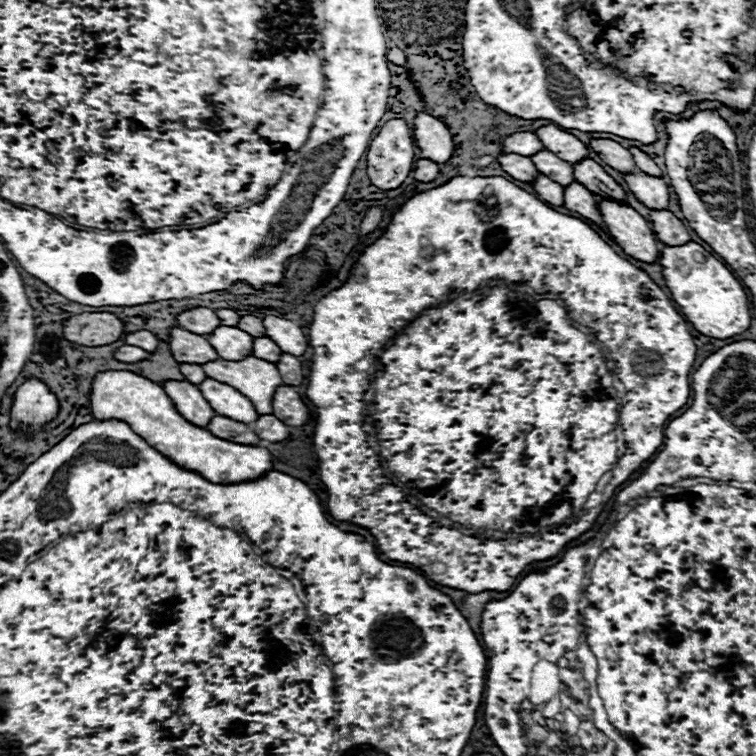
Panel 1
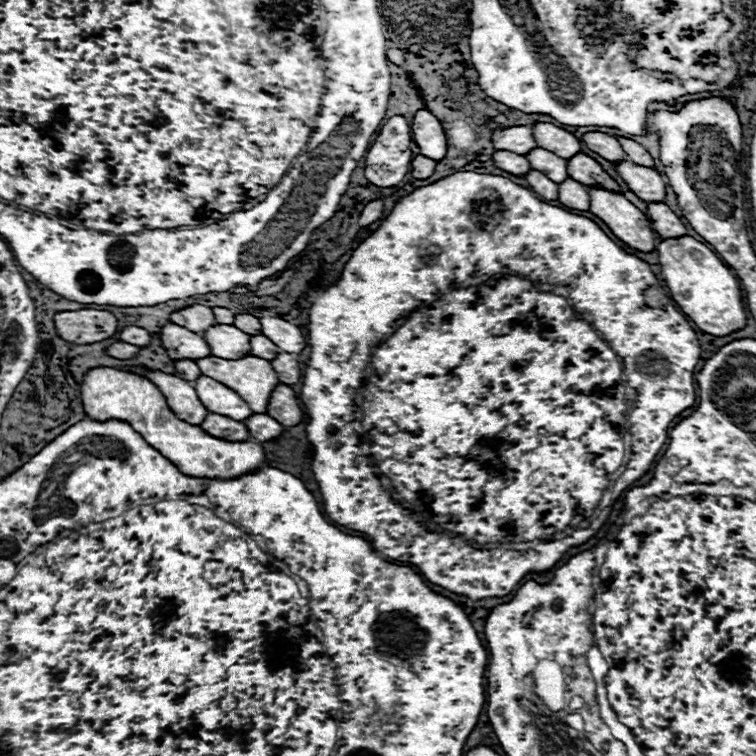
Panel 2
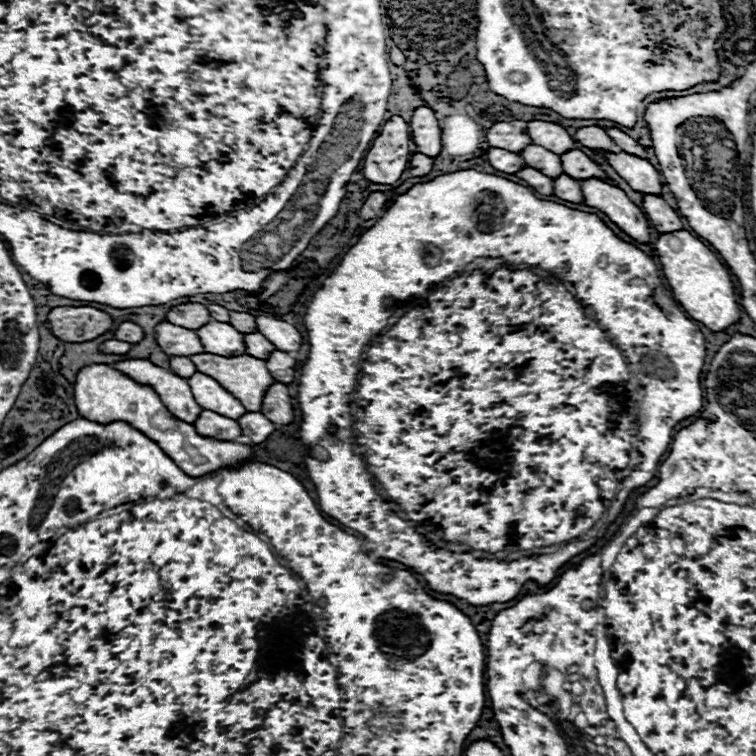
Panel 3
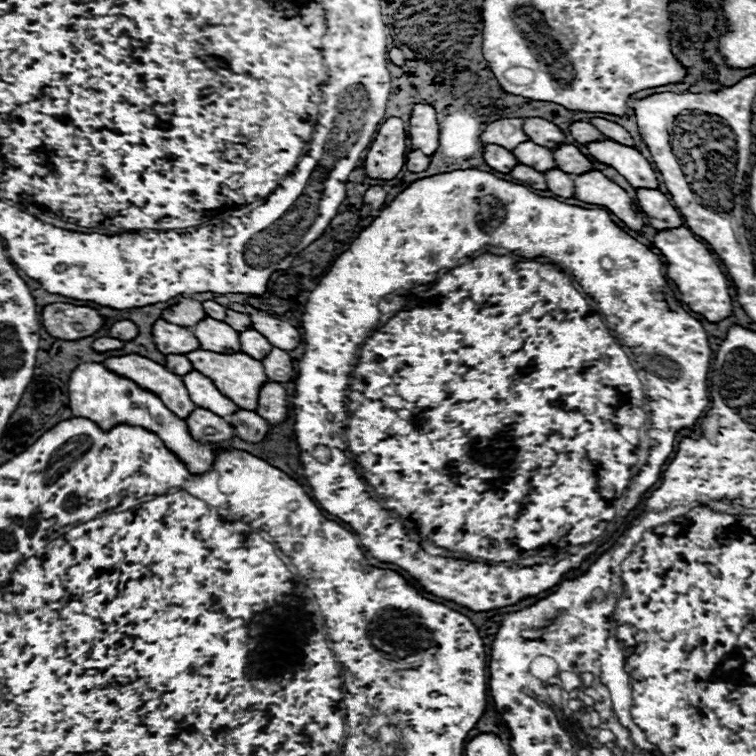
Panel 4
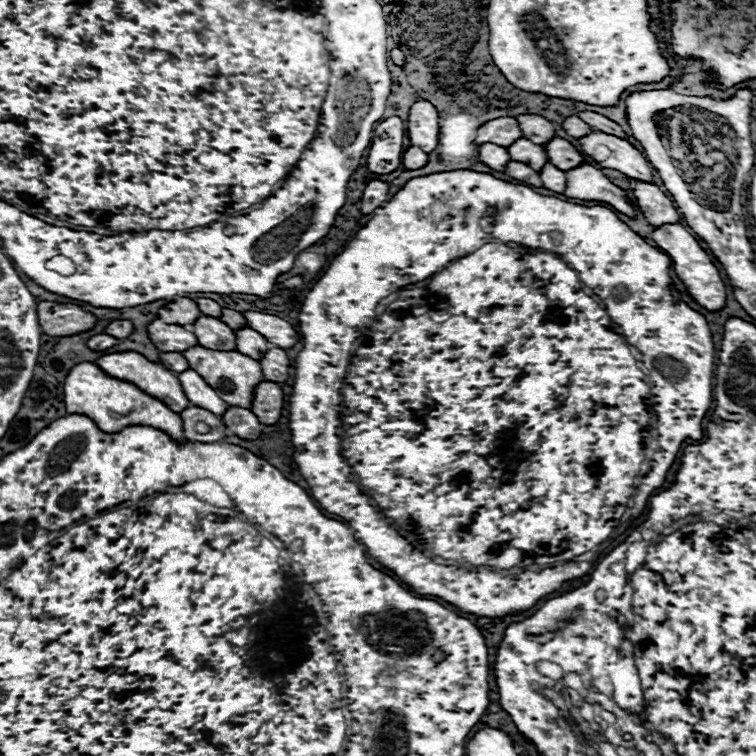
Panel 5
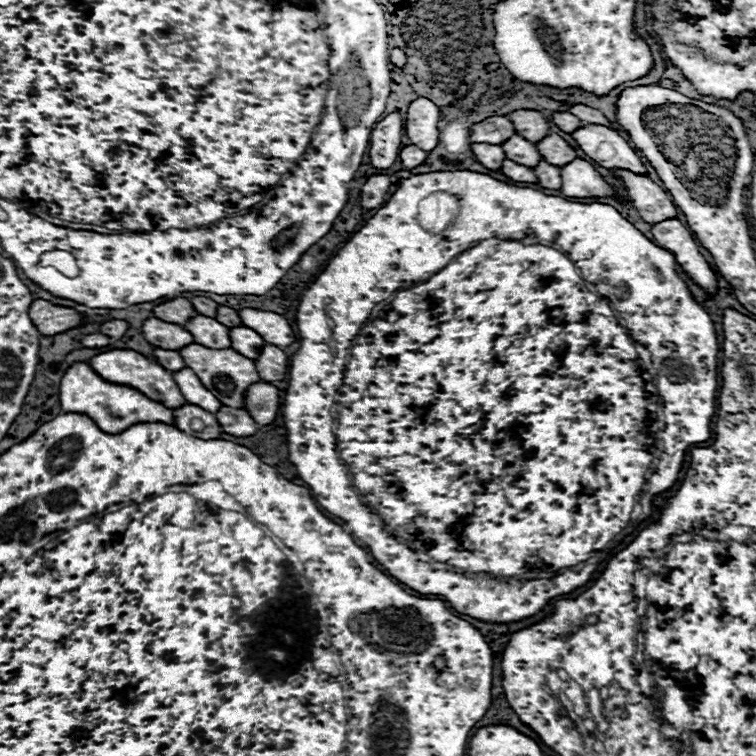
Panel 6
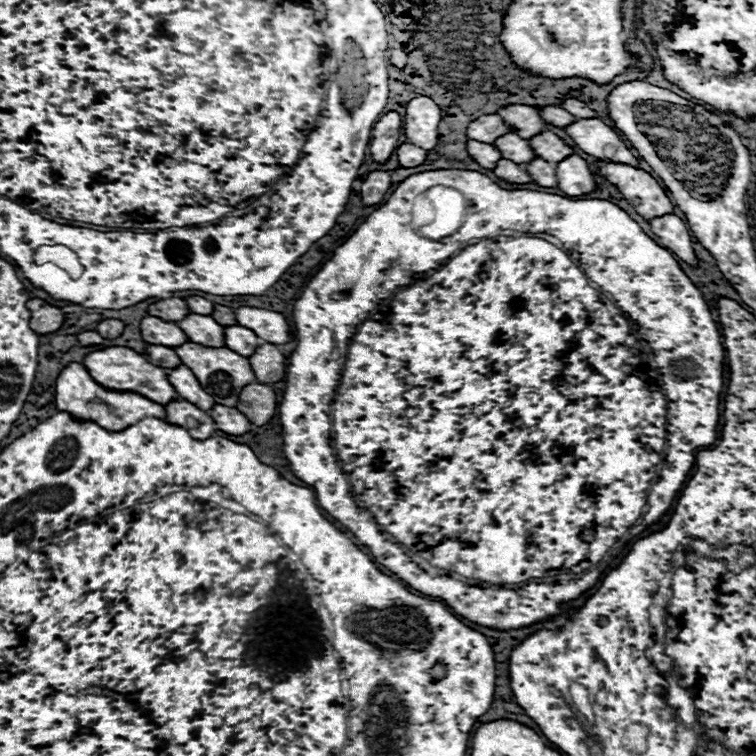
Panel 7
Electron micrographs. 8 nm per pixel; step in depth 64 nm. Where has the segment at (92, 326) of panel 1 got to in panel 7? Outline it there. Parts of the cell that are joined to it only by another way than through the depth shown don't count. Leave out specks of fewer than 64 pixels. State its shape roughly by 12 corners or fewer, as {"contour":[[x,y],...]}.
{"contour":[[32,298],[30,328],[50,334],[62,328],[64,312]]}

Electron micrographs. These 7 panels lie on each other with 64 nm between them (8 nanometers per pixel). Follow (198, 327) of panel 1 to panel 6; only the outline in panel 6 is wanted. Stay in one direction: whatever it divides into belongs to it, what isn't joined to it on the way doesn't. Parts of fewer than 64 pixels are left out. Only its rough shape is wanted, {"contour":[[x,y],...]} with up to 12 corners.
{"contour":[[174,298],[154,308],[154,316],[186,324],[198,312],[186,298]]}

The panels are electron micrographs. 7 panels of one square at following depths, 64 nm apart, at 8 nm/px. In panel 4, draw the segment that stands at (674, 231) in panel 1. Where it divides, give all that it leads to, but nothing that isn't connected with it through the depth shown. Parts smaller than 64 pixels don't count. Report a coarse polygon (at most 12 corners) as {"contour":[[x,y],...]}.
{"contour":[[636,190],[638,208],[654,230],[684,226],[660,190]]}

